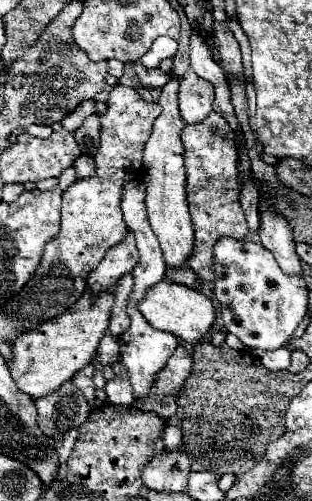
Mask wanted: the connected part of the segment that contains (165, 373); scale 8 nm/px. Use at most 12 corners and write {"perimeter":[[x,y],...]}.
{"perimeter":[[177,347],[157,373],[149,401],[135,405],[169,419],[191,373],[191,355]]}

